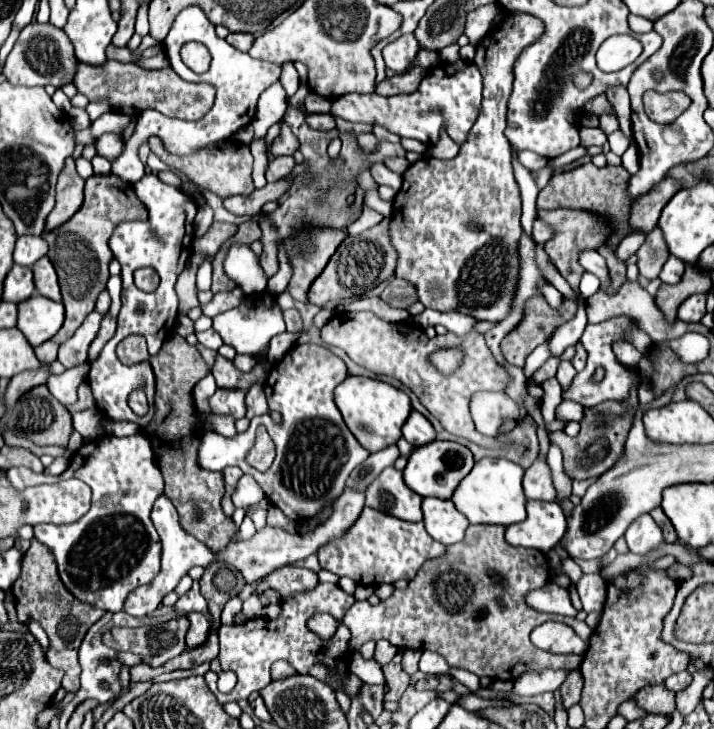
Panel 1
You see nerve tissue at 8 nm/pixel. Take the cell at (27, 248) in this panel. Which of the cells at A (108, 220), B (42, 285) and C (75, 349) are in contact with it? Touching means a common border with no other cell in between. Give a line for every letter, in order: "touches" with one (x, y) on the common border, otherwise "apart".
A: touches (46, 243)
B: touches (38, 259)
C: apart

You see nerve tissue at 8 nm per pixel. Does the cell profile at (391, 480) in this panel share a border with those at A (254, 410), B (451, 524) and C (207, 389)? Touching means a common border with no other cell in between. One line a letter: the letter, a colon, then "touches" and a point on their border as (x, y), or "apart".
A: apart
B: touches (421, 509)
C: apart

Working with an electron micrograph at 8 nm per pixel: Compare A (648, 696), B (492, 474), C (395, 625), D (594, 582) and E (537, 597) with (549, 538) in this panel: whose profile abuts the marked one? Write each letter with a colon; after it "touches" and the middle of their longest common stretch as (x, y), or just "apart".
A: apart
B: touches (523, 519)
C: touches (520, 546)
D: apart
E: apart

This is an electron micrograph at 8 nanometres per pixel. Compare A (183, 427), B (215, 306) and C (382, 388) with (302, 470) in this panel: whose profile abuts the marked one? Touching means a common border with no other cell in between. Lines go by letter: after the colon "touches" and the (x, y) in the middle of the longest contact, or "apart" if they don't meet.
A: touches (198, 460)
B: apart
C: touches (344, 420)

